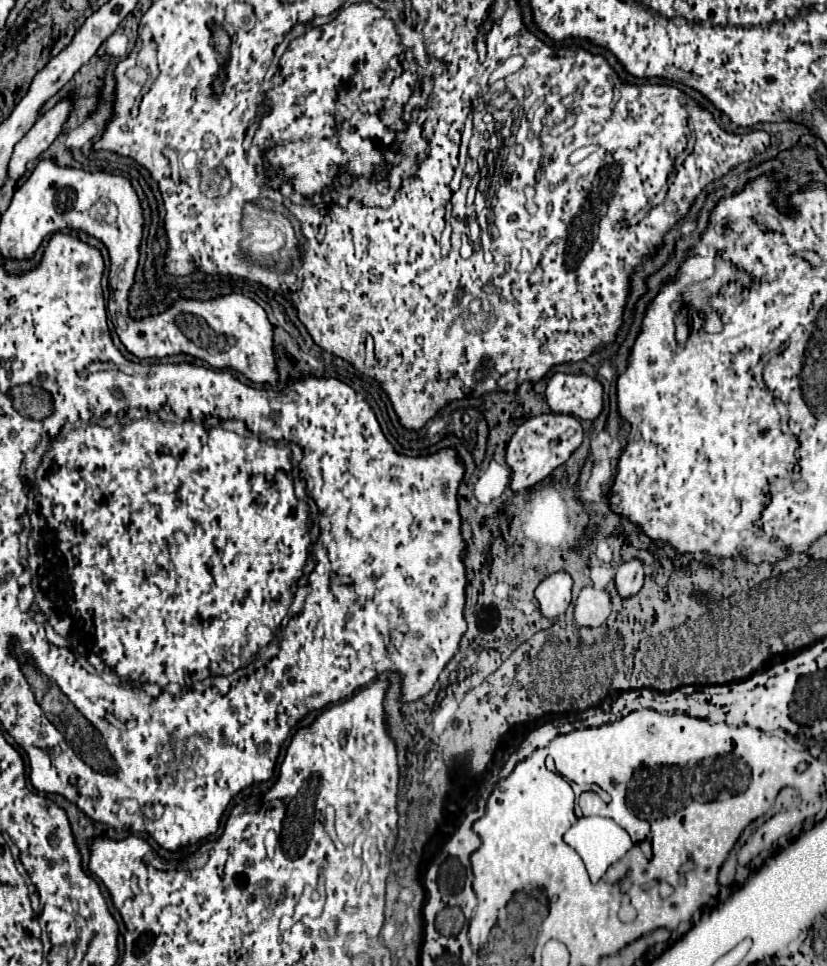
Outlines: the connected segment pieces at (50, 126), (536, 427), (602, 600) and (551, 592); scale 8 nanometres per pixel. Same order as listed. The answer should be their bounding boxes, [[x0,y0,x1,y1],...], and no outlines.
[[8,99,72,181],[506,413,582,493],[574,587,610,627],[536,573,572,619]]

